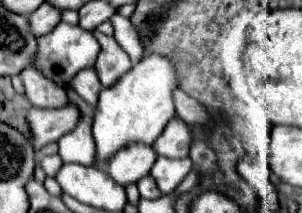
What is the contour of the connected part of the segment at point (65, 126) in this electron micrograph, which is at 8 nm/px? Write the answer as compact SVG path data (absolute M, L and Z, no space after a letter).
M68 103L60 109L36 109L28 111L28 123L32 129L32 145L38 151L46 143L58 141L62 135L70 133L80 119L80 109L74 103Z

